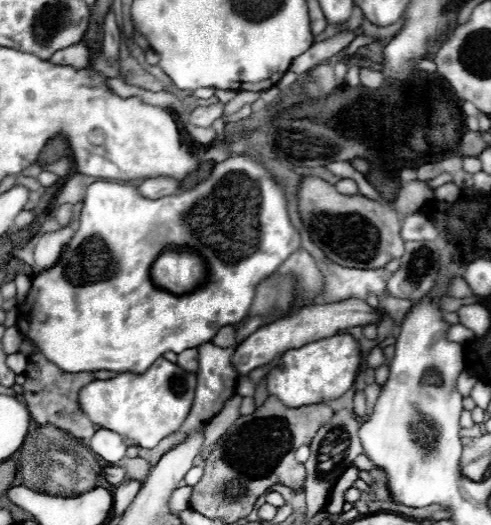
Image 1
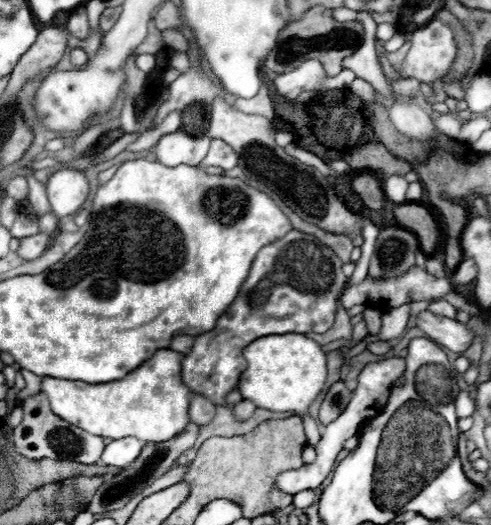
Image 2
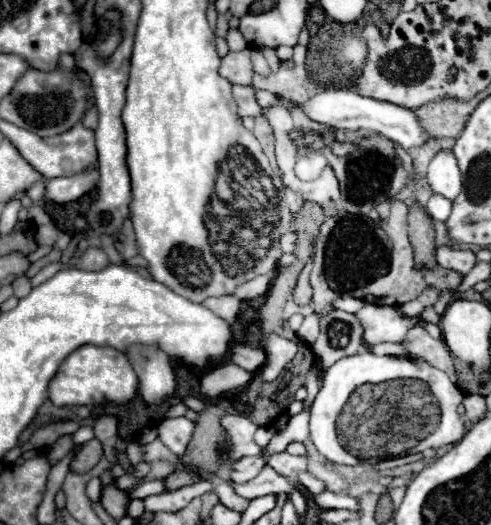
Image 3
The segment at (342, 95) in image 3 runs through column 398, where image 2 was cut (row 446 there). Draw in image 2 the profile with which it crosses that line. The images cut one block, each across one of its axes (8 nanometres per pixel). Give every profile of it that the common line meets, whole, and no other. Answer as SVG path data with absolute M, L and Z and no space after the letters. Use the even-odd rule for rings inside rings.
M120 438L120 440L112 440L106 448L104 454L100 456L100 464L102 466L116 466L116 468L124 468L128 464L132 464L140 452L144 448L144 442L140 442L138 438Z

